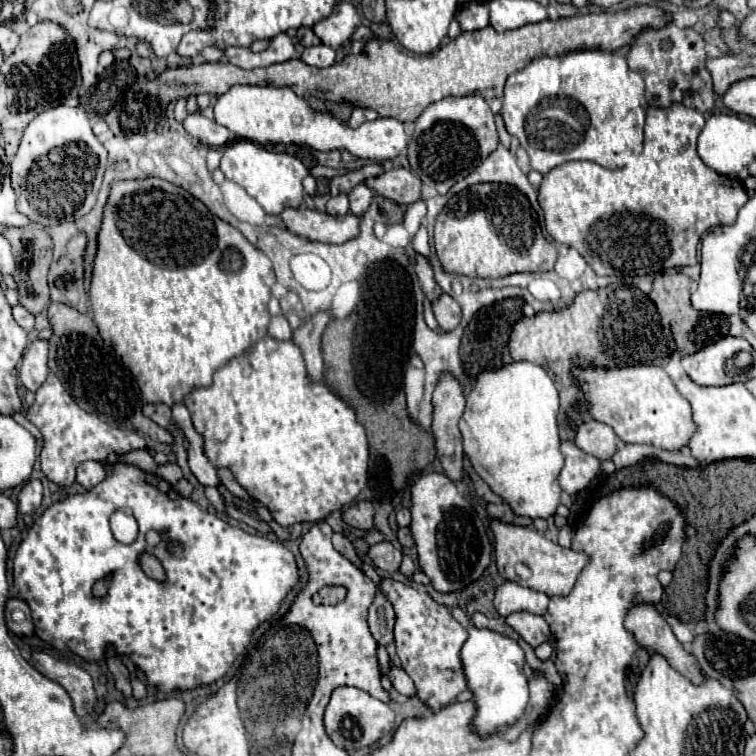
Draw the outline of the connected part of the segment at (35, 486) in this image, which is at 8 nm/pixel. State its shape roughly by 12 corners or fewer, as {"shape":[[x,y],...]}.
{"shape":[[28,480],[18,494],[18,512],[34,512],[42,502],[40,480]]}

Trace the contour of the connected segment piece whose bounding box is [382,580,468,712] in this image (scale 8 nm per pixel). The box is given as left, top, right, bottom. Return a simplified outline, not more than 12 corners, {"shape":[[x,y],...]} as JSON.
{"shape":[[382,580],[396,652],[434,712],[468,688],[466,628],[426,592]]}

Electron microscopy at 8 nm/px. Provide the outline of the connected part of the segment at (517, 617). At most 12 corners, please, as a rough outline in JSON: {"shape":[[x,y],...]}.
{"shape":[[516,612],[506,622],[532,648],[550,640],[542,616]]}

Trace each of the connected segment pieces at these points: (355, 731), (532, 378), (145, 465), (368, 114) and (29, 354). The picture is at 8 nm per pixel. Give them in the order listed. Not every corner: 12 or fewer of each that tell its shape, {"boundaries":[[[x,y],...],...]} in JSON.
{"boundaries":[[[332,692],[324,728],[342,750],[374,746],[394,726],[382,700]],[[542,366],[482,370],[464,454],[518,516],[550,518],[564,466]],[[148,450],[120,456],[120,464],[138,466],[140,470],[156,470],[156,462]],[[354,106],[348,124],[352,128],[376,120],[372,108]],[[48,340],[24,350],[20,380],[36,392],[48,376]]]}

